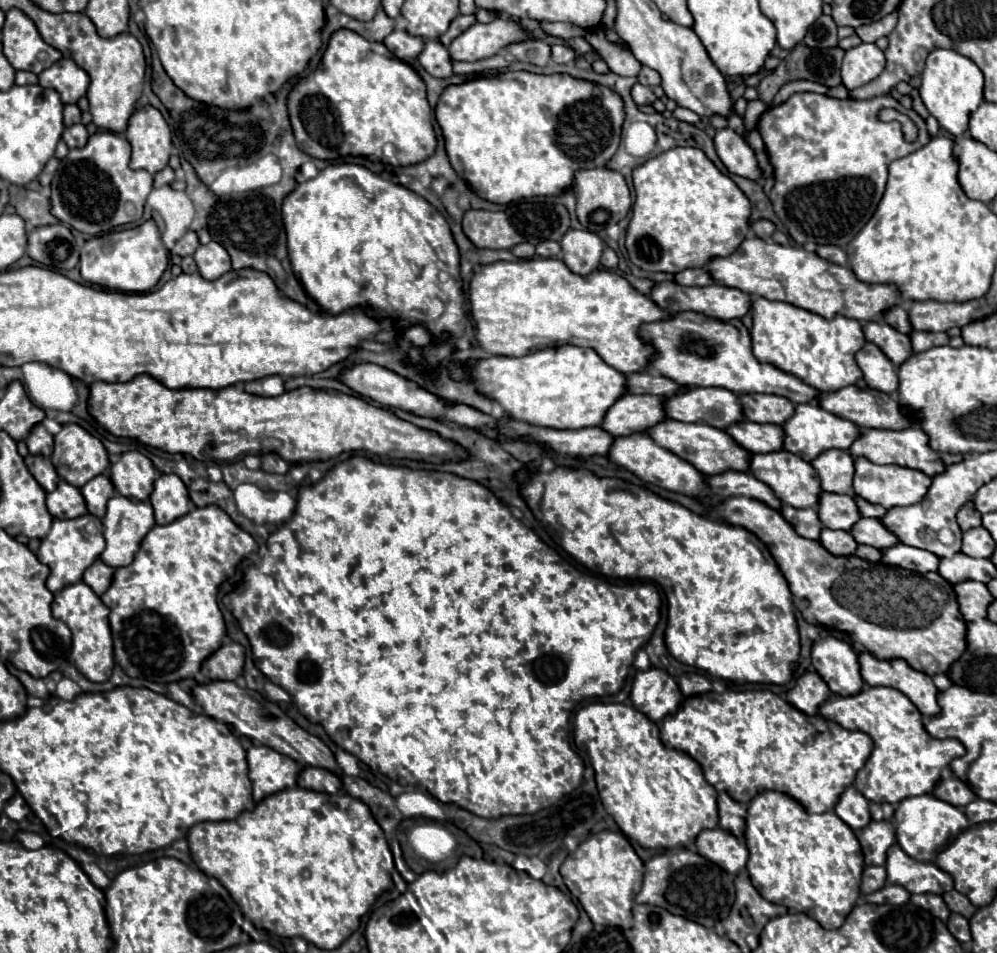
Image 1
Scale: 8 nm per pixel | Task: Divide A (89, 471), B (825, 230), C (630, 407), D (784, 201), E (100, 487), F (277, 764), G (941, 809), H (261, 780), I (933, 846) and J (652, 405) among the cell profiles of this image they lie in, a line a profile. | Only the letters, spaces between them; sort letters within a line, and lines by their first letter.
A
B D
C J
E
F H
G I

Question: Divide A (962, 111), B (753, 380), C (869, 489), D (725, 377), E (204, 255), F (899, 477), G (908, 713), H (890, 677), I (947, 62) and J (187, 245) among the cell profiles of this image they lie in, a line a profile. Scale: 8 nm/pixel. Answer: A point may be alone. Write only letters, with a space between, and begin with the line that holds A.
A I
B D
C F
E
G
H
J

